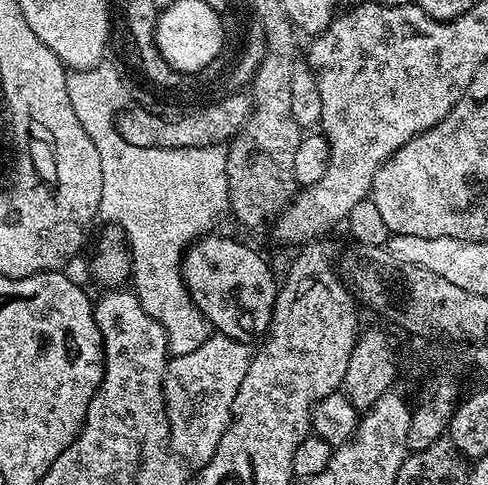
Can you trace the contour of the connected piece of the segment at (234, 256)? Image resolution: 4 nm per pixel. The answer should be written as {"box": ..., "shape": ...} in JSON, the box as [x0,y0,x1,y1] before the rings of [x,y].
{"box":[180,235,277,342],"shape":[[[205,235],[184,251],[180,273],[184,276],[190,299],[215,332],[225,333],[235,341],[259,342],[272,322],[277,278],[272,278],[271,267],[250,246],[232,237],[216,236]]]}

